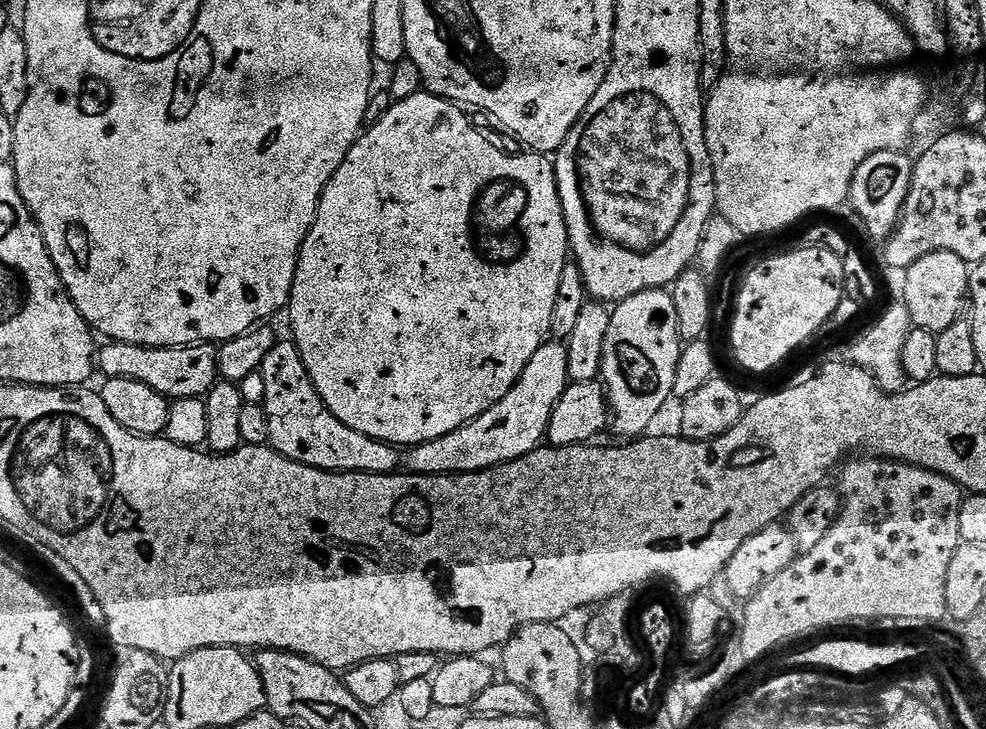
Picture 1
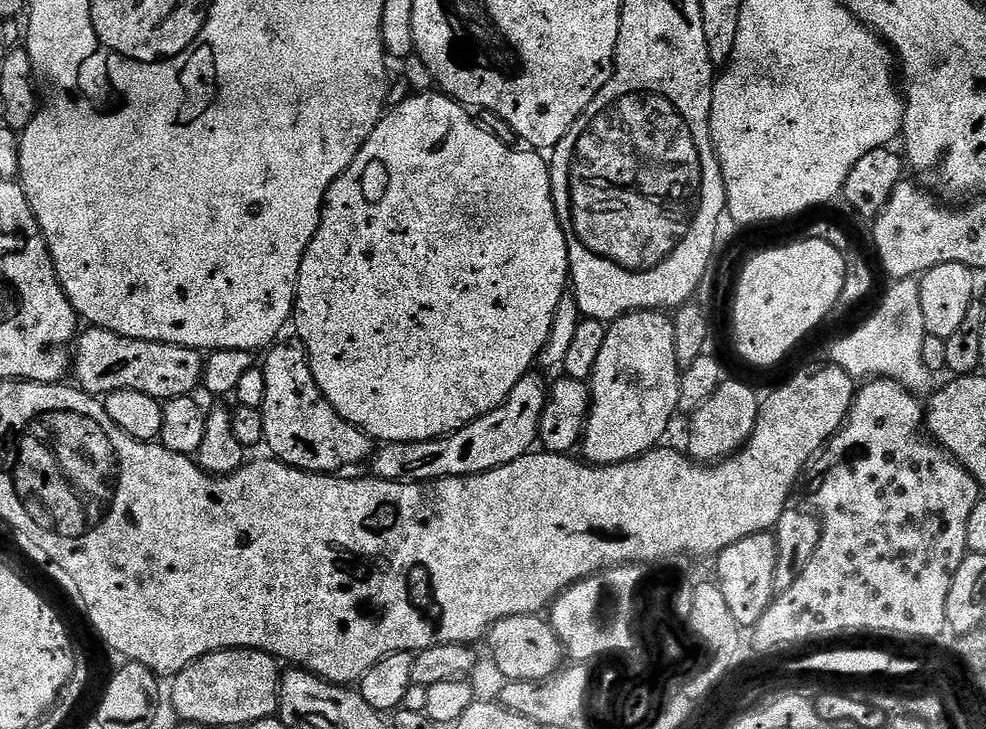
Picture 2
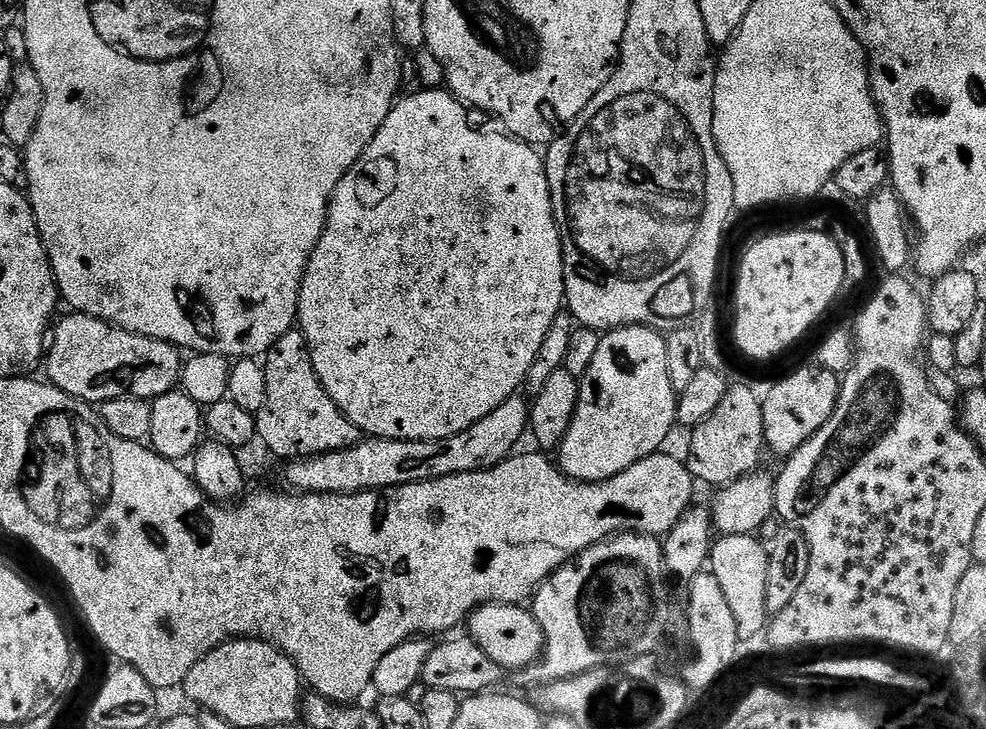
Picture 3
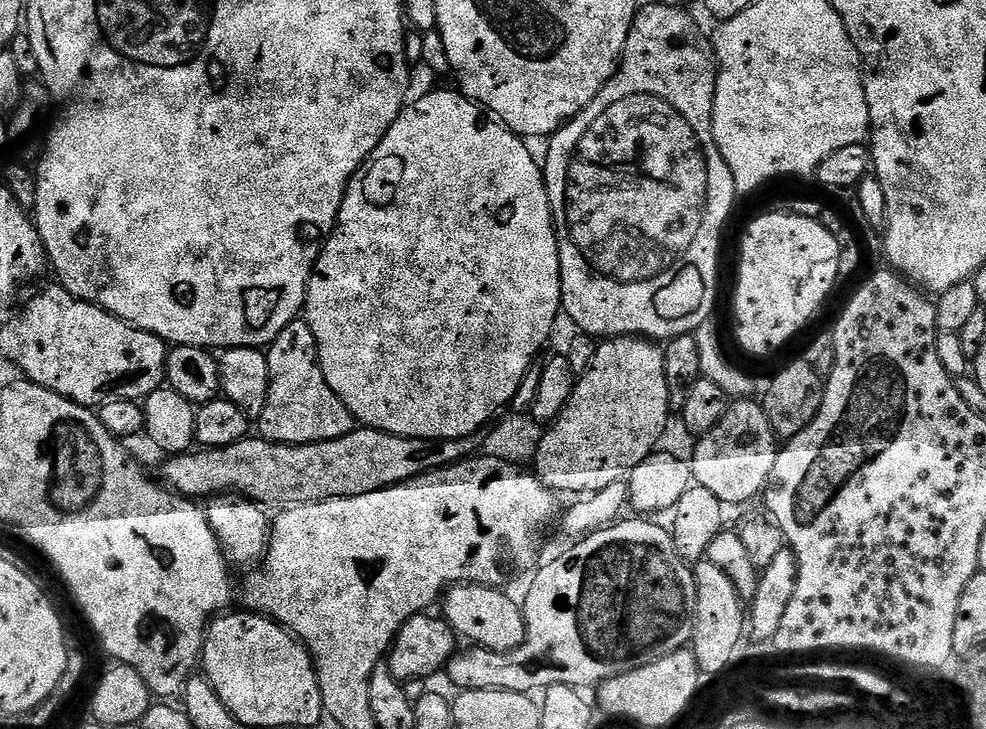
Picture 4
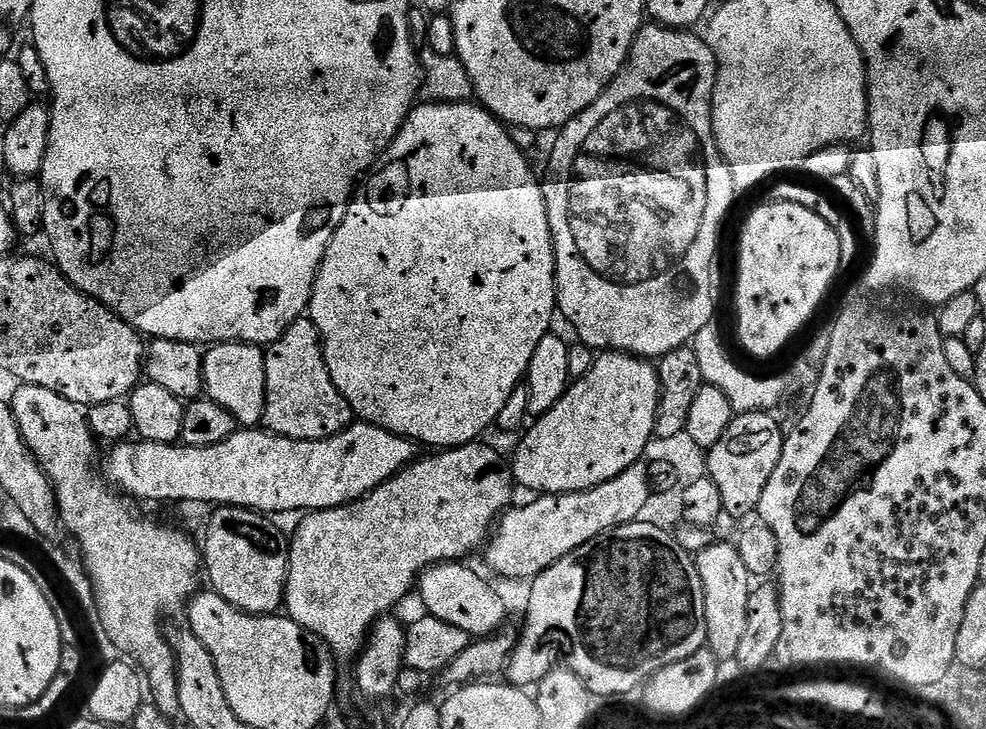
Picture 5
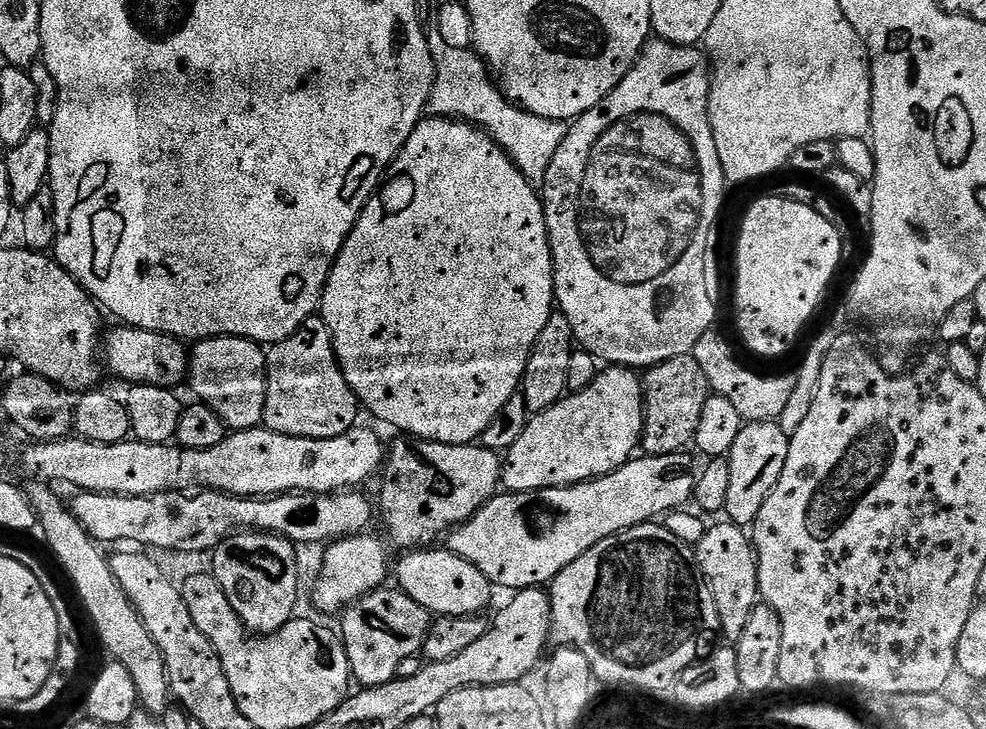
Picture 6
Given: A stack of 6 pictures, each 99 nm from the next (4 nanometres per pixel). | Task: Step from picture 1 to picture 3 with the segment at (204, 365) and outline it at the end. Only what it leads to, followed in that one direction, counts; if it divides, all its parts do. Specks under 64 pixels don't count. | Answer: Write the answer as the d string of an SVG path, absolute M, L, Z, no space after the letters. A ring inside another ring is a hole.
M72 312L67 315L59 317L50 336L50 347L46 352L47 379L53 386L70 394L75 400L85 400L86 403L93 406L99 406L110 398L122 398L123 396L133 396L151 402L162 394L173 391L179 385L182 352L176 345L154 338L146 338L142 334L127 332L118 326L106 323L105 320L88 316L84 312Z

